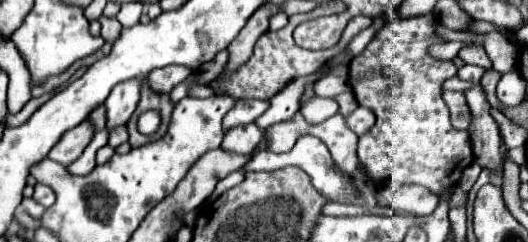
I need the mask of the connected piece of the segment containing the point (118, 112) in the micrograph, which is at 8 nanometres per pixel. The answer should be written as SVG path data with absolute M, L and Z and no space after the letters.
M142 78L118 84L106 98L104 106L106 106L106 130L108 132L114 130L116 126L124 126L130 120L140 100L140 80Z

